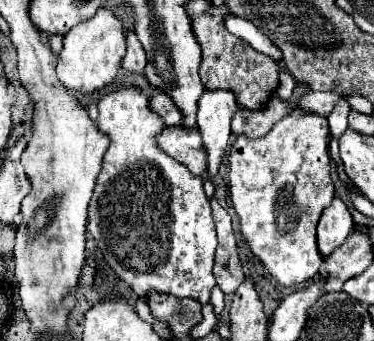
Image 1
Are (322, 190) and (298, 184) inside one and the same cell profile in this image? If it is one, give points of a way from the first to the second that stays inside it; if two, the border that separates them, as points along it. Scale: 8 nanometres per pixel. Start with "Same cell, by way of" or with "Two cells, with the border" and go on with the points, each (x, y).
Same cell, by way of (306, 191)

